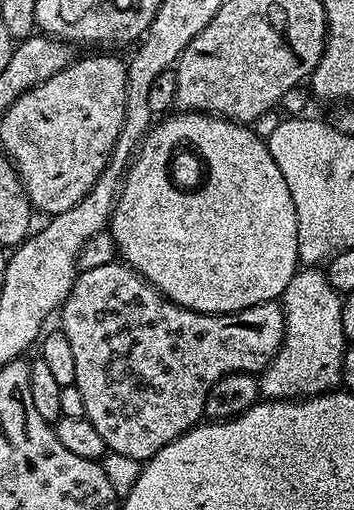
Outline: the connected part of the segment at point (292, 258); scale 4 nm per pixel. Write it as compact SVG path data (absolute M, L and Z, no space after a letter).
M180 110L160 119L163 120L160 123L158 120L139 144L139 149L135 152L130 167L127 168L123 188L111 214L109 232L115 240L122 262L151 282L159 290L162 298L190 311L200 311L206 315L228 315L234 311L249 309L258 303L278 300L300 266L297 241L299 222L293 209L293 197L289 197L289 185L285 185L285 177L281 177L281 169L277 169L277 161L273 161L273 153L269 153L266 142L259 139L250 126L237 123L233 119L224 119L221 115Z

